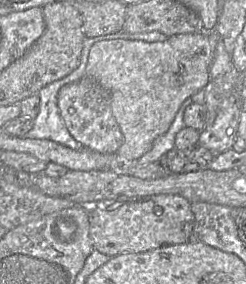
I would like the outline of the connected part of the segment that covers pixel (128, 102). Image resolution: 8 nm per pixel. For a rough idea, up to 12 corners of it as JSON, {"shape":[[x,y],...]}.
{"shape":[[215,30],[95,42],[111,95],[137,161],[209,82]]}

